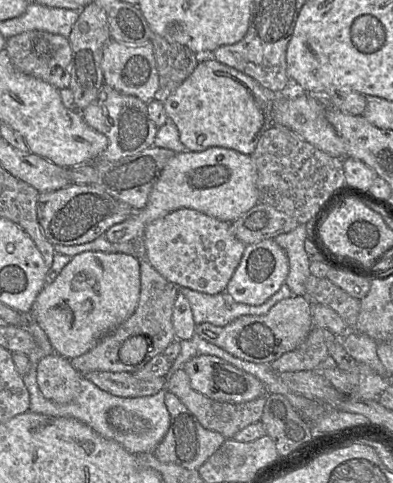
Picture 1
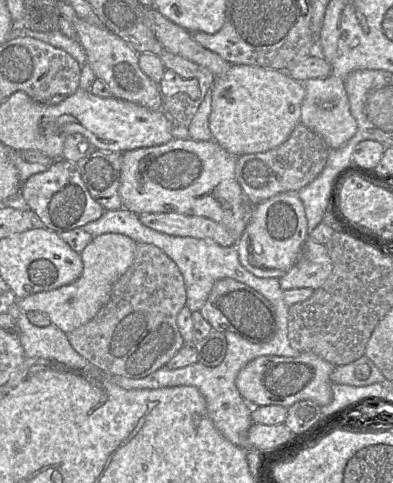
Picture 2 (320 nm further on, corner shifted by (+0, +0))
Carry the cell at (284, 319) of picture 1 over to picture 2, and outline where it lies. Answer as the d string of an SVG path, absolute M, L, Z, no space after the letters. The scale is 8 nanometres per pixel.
M223 278L213 285L200 313L214 330L233 332L251 343L269 342L277 330L272 304L255 289L231 278Z

